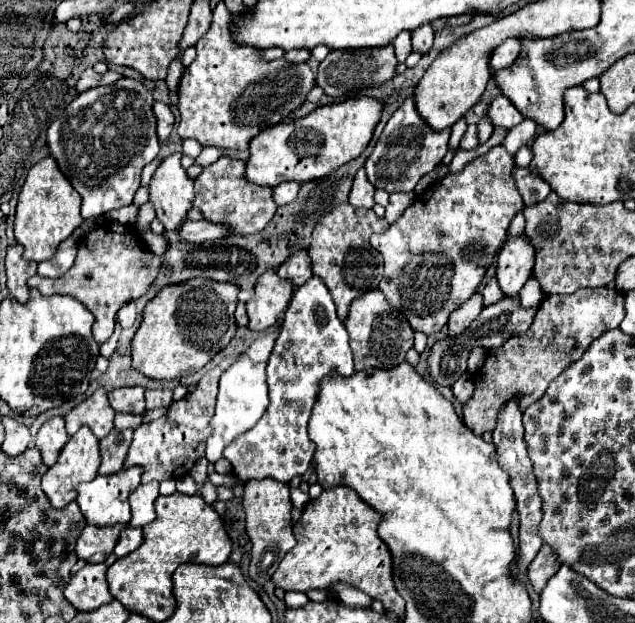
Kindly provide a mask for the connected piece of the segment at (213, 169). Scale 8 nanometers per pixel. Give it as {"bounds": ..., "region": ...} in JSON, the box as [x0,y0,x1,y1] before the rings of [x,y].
{"bounds":[195,157,277,235],"region":[[[221,157],[219,161],[207,165],[203,173],[195,179],[195,207],[203,211],[207,221],[231,225],[237,235],[251,235],[273,219],[277,205],[273,201],[273,189],[249,183],[245,179],[245,161]]]}

